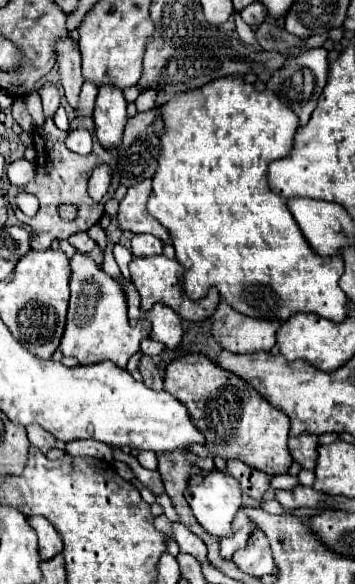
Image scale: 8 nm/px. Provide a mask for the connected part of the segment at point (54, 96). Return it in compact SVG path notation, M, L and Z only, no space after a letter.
M44 84L42 88L38 88L38 94L40 94L40 98L42 98L46 118L52 118L54 112L56 112L56 108L60 106L60 92L58 92L58 86L54 86L54 84Z

